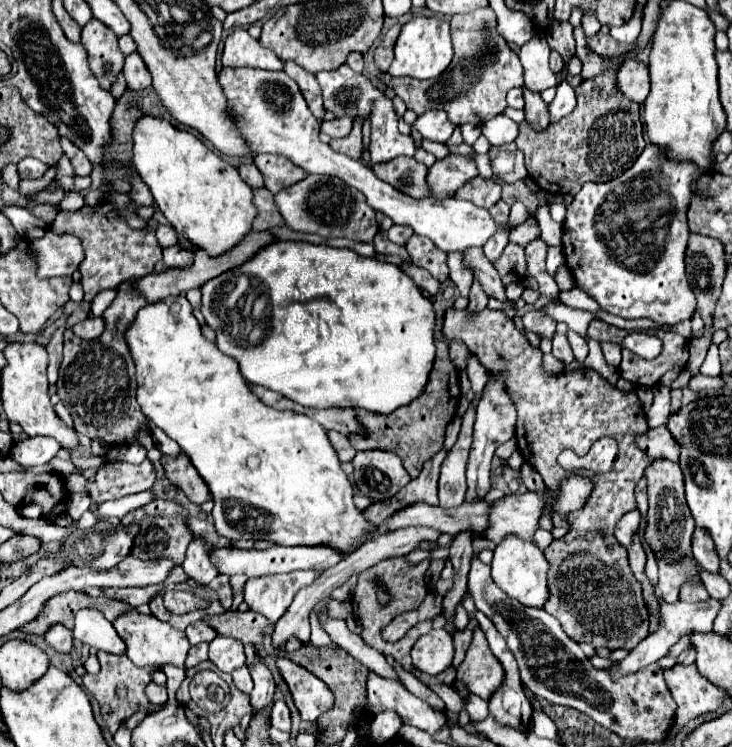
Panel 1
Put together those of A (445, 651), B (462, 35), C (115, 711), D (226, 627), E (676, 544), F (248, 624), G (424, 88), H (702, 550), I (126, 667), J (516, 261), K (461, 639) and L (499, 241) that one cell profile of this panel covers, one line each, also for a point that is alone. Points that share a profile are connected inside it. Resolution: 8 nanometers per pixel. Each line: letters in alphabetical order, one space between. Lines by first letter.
A
B G
C I
D F
E
H
J
K
L

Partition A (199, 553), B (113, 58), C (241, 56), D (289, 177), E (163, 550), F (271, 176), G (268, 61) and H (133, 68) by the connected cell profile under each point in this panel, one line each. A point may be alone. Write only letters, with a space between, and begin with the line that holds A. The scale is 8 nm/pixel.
A
B
C G
D F
E
H

